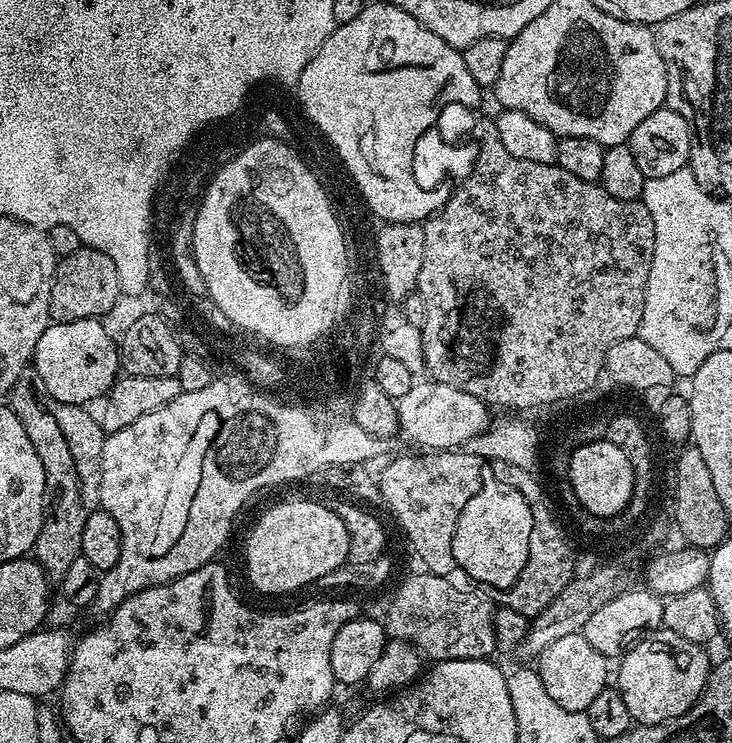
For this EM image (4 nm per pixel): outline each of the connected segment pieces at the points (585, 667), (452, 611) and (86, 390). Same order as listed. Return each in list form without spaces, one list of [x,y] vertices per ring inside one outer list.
[[[578,632],[566,634],[566,638],[557,638],[556,641],[550,642],[550,646],[546,646],[546,650],[542,650],[538,657],[538,671],[542,678],[542,686],[546,686],[546,694],[550,694],[550,698],[554,698],[554,702],[558,702],[558,706],[562,706],[565,710],[574,710],[575,712],[587,712],[590,702],[594,702],[594,698],[598,698],[598,694],[602,694],[602,690],[609,687],[610,668],[608,672],[608,664],[610,664],[609,657],[598,654],[598,650],[594,650],[594,646],[590,646],[590,642],[586,642],[586,638]]]
[[[420,570],[417,576],[404,580],[392,605],[388,608],[388,620],[386,619],[386,631],[389,637],[404,640],[412,644],[417,652],[429,661],[438,660],[483,660],[491,657],[497,651],[496,621],[494,619],[494,605],[483,592],[468,588],[459,588],[448,576],[435,576],[433,572]]]
[[[99,319],[79,320],[78,322],[52,322],[38,338],[38,346],[32,355],[34,371],[40,379],[40,387],[45,388],[50,395],[58,398],[58,402],[67,404],[79,404],[81,406],[91,405],[91,400],[99,401],[110,389],[112,384],[121,375],[120,350],[113,340],[110,328]]]

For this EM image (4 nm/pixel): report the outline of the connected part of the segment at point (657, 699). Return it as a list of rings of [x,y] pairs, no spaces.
[[[657,630],[645,635],[635,646],[629,648],[623,656],[619,657],[620,669],[615,669],[614,684],[620,689],[623,700],[626,702],[626,710],[630,710],[633,721],[637,725],[661,724],[667,720],[678,718],[690,710],[704,692],[710,671],[710,659],[703,647],[694,642],[686,642],[686,638],[678,638],[678,634],[667,630]]]

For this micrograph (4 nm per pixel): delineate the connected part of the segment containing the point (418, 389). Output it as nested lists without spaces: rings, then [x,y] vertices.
[[[431,378],[413,383],[410,394],[395,401],[399,431],[409,436],[424,450],[456,450],[467,445],[469,440],[482,434],[490,425],[489,405],[474,398],[474,394],[466,394],[466,390],[454,390],[454,386],[446,386]]]

